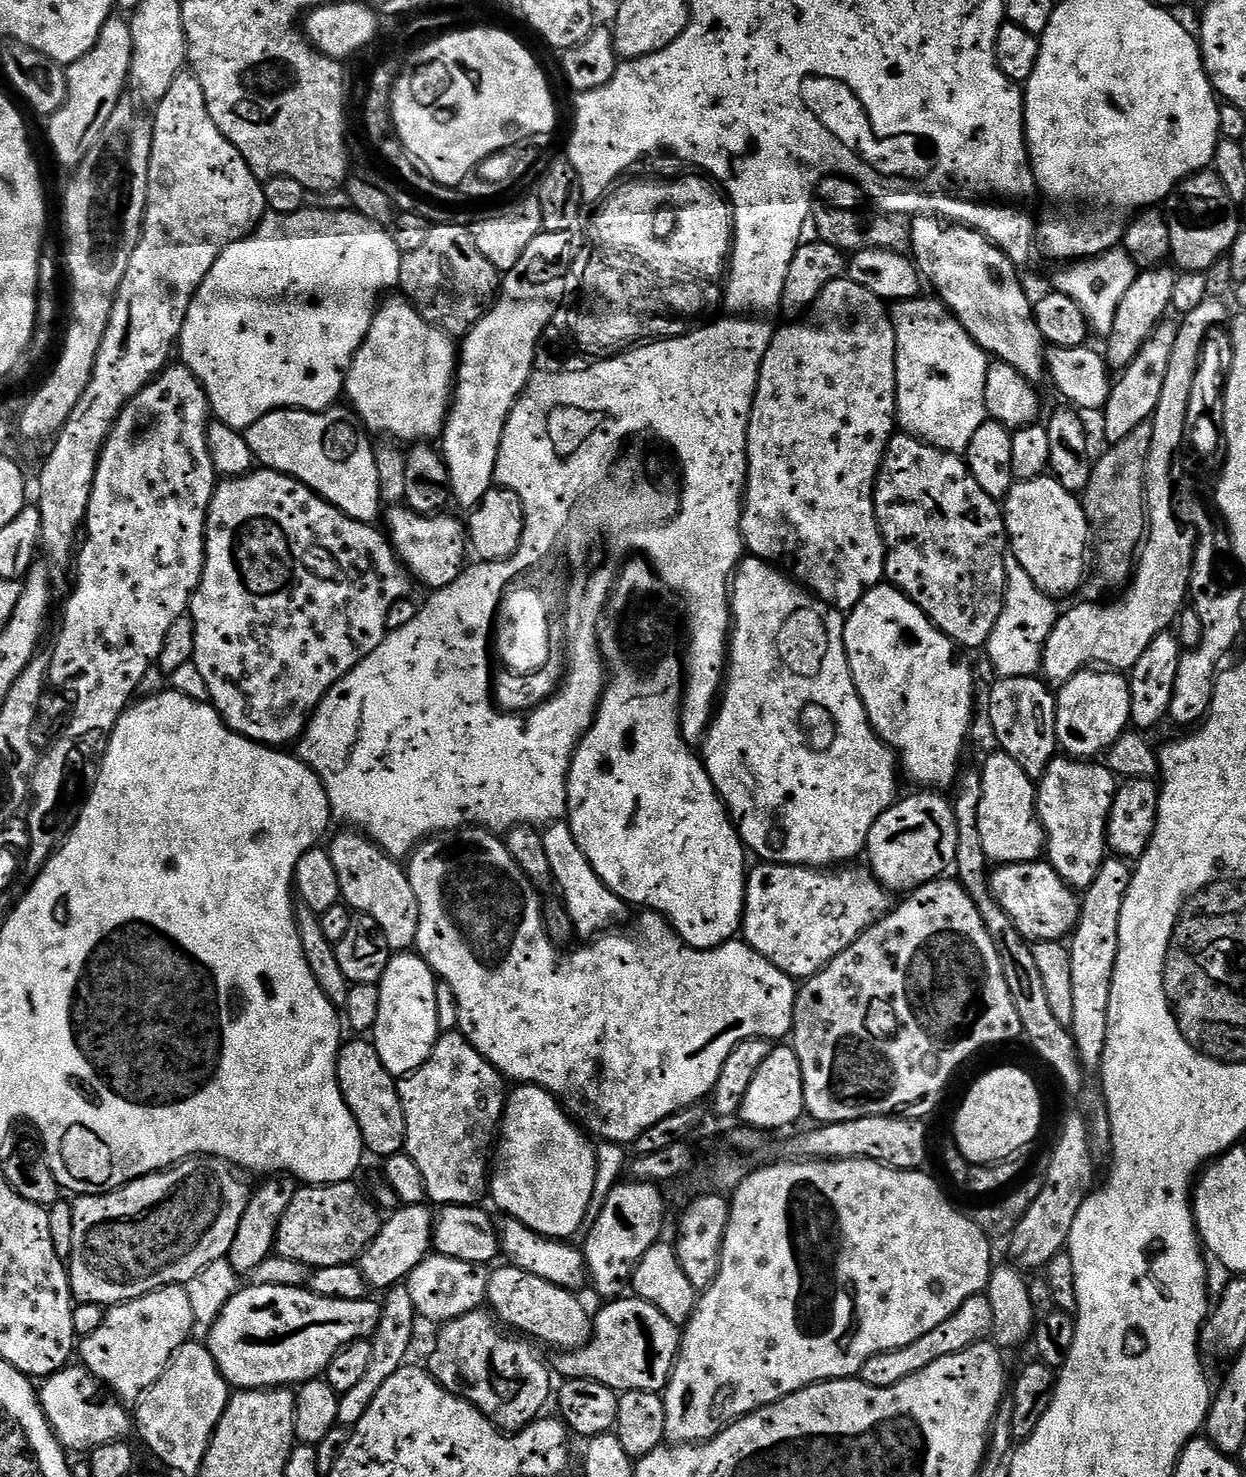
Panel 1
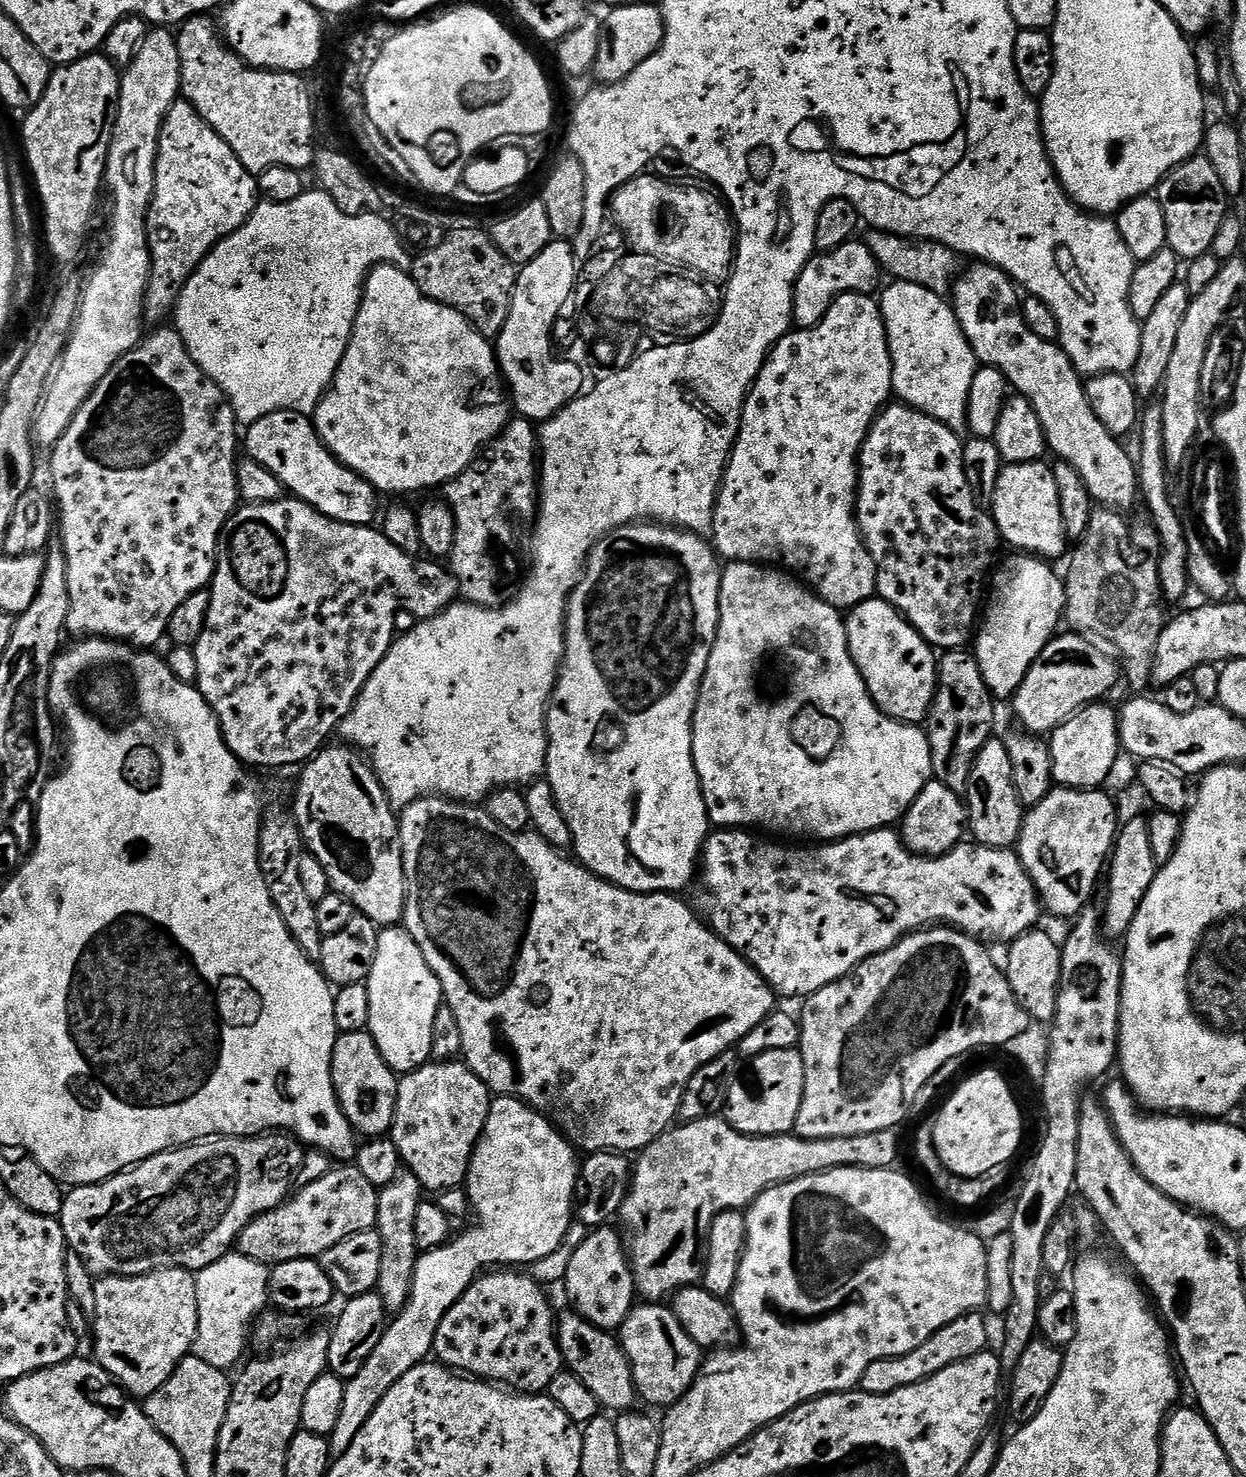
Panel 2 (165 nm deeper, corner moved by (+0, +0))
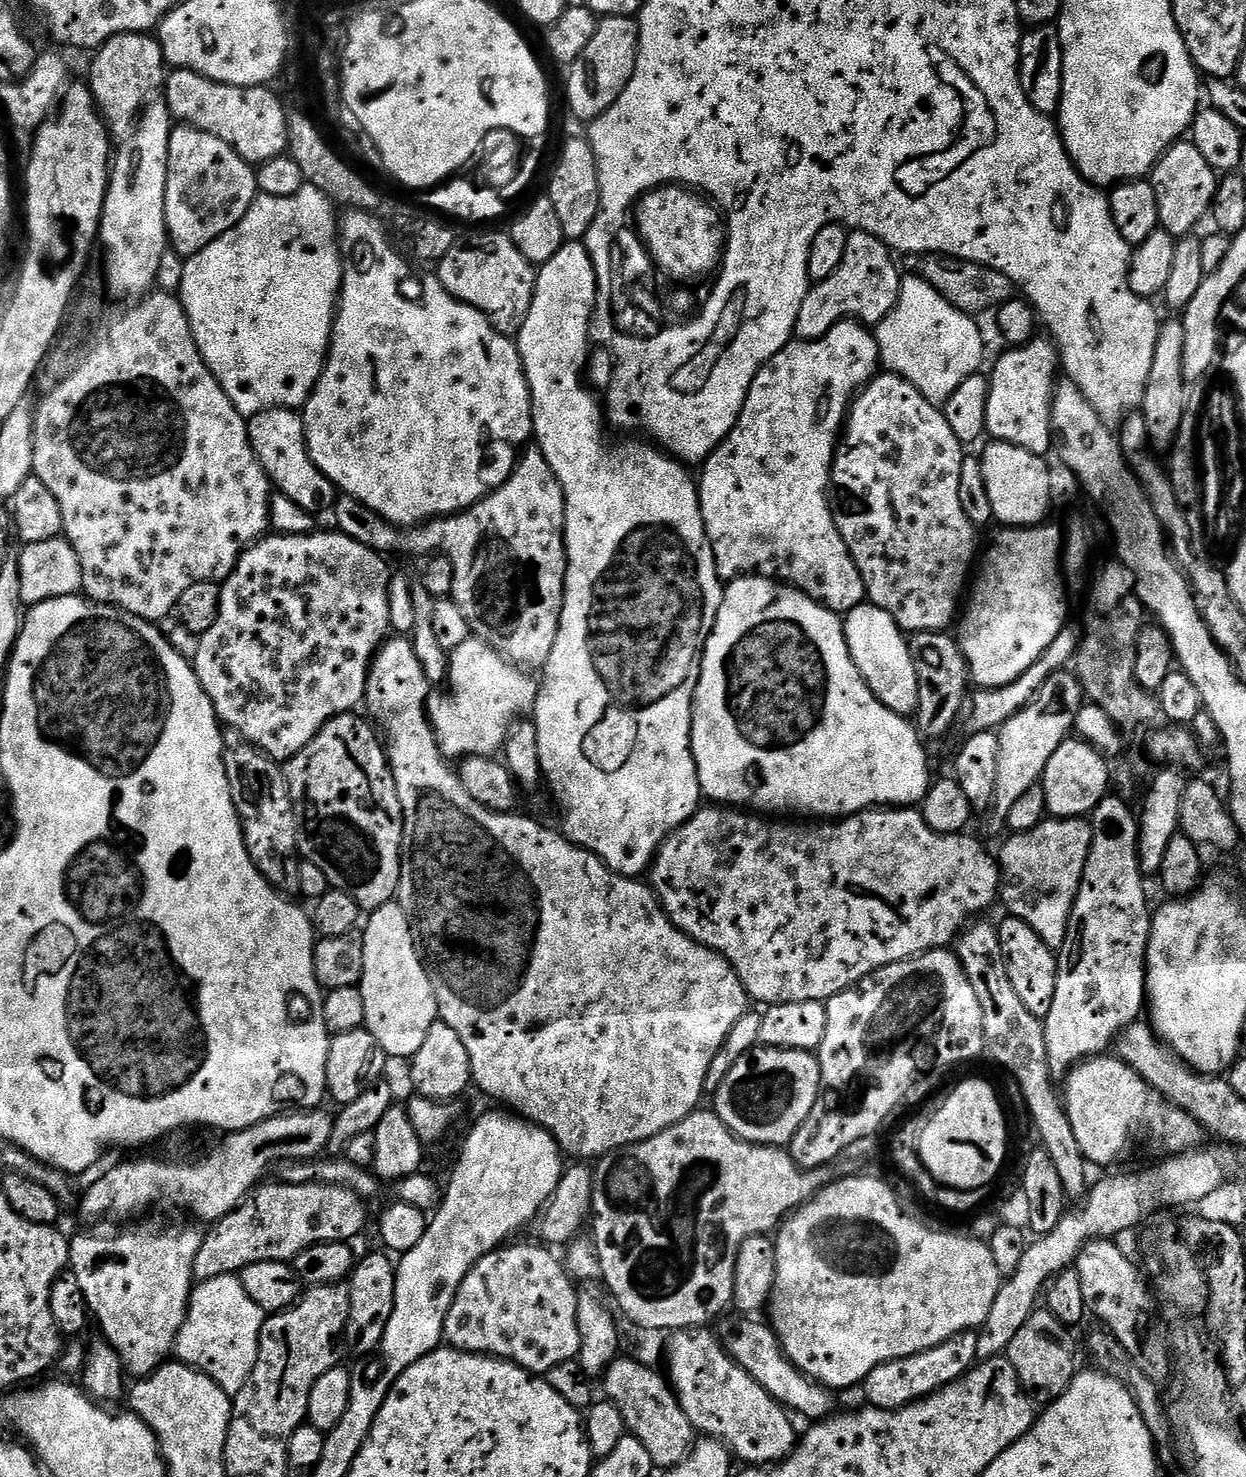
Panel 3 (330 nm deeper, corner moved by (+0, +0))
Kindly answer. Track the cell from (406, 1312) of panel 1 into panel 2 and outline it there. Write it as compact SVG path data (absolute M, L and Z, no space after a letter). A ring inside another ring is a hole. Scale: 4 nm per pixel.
M400 1170L388 1185L379 1189L378 1218L375 1232L382 1242L382 1258L378 1262L378 1282L376 1293L388 1307L389 1313L401 1312L410 1298L410 1290L414 1282L416 1261L422 1255L422 1249L414 1238L414 1218L418 1218L418 1206L422 1202L422 1189L418 1178L407 1170Z

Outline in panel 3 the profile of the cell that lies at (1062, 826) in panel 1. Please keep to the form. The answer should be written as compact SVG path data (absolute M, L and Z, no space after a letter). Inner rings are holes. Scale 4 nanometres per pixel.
M1046 818L1034 830L1029 832L1018 832L1007 837L1009 840L1005 842L1004 849L998 852L998 863L1002 869L1002 904L1008 907L1007 911L1013 916L1017 916L1019 920L1024 920L1026 926L1034 929L1034 934L1038 934L1038 938L1042 938L1042 942L1046 942L1046 946L1050 946L1054 950L1060 949L1066 942L1066 930L1068 929L1068 920L1072 917L1072 903L1076 901L1076 895L1080 889L1080 879L1084 873L1086 866L1086 858L1090 850L1090 842L1092 841L1092 825L1087 819L1077 818L1075 820L1061 820L1059 818Z

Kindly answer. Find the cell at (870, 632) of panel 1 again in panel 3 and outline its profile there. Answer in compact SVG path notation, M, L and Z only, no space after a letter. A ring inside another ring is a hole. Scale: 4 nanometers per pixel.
M870 603L858 605L843 617L844 637L854 666L862 674L870 690L894 714L911 717L918 706L918 674L914 670L914 658L908 649L905 633L884 608Z

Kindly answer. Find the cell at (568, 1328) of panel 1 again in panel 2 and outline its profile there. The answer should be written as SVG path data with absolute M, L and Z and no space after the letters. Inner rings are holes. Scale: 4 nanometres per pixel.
M575 1311L559 1313L556 1321L556 1341L560 1343L560 1353L564 1359L564 1368L573 1372L582 1382L594 1393L594 1398L598 1398L601 1409L612 1414L619 1414L635 1409L638 1404L638 1393L634 1376L630 1370L630 1364L624 1353L624 1348L620 1345L619 1339L611 1331L594 1326L586 1322Z

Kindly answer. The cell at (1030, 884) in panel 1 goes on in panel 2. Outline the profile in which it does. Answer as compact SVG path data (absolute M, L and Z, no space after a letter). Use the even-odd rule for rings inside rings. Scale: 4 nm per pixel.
M891 827L879 828L873 832L863 832L861 836L848 836L844 840L834 840L831 842L816 842L811 846L804 846L808 848L787 848L787 843L776 842L780 844L771 844L768 840L759 840L759 835L753 834L748 830L741 830L739 828L726 828L723 830L716 830L709 835L708 839L704 841L704 850L702 853L702 880L704 876L704 904L708 907L708 916L706 915L707 923L710 925L713 932L717 936L722 937L729 946L735 950L742 957L743 960L748 960L750 966L754 966L754 970L758 970L758 974L762 974L762 978L767 984L770 985L772 991L776 993L777 997L784 998L784 996L800 996L799 998L807 998L813 996L818 990L822 990L822 986L830 986L830 982L838 982L846 974L853 972L858 965L866 958L870 958L874 954L882 954L882 950L890 950L902 937L910 935L912 932L921 931L929 926L947 926L950 928L956 928L959 932L965 932L967 936L973 936L975 940L983 942L985 945L993 946L992 944L1001 944L1001 946L1007 946L1012 943L1013 940L1017 940L1022 934L1033 931L1037 927L1036 924L1040 920L1040 912L1042 913L1042 905L1040 903L1039 896L1036 895L1036 887L1034 882L1028 877L1028 871L1024 869L1024 864L1021 862L1019 855L1015 851L1007 848L988 848L985 844L978 844L975 842L961 842L956 847L944 856L918 856L915 852L912 852L904 845L903 839L899 831L893 830Z

